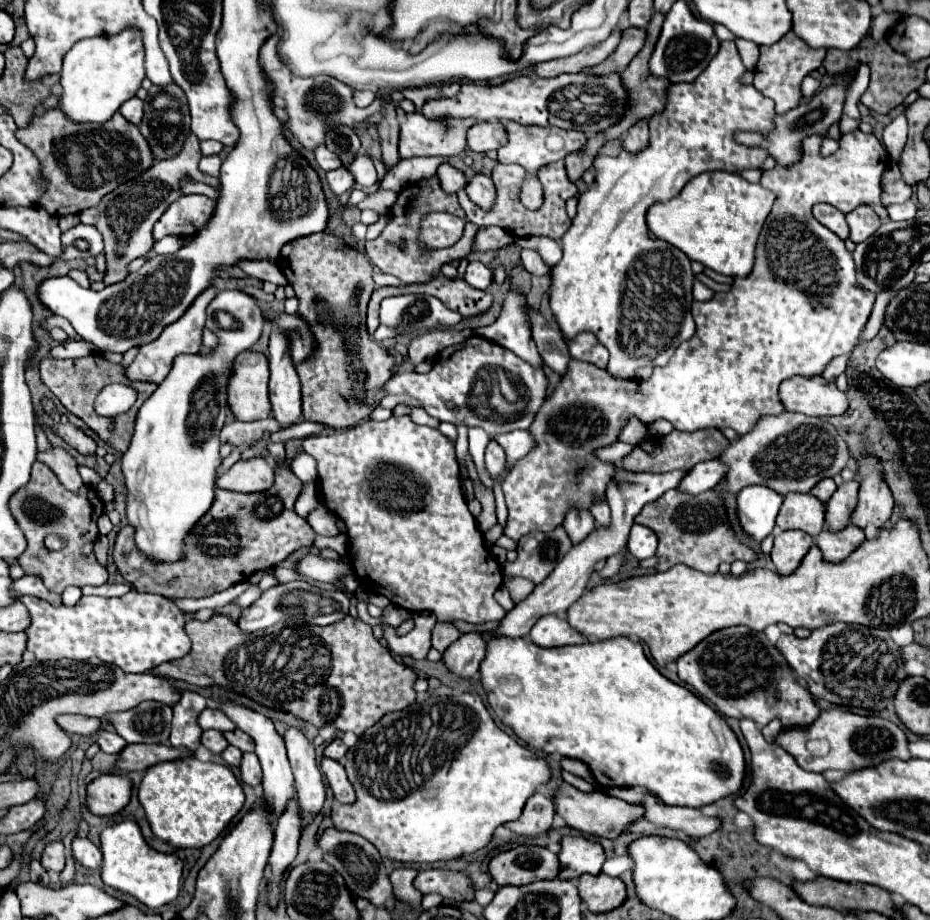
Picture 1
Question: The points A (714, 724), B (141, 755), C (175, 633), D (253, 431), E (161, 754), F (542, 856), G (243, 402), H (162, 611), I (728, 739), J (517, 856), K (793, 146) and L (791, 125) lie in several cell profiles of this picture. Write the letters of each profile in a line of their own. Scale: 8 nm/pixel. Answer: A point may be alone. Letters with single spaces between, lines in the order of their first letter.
A I
B E
C H
D
F J
G
K L

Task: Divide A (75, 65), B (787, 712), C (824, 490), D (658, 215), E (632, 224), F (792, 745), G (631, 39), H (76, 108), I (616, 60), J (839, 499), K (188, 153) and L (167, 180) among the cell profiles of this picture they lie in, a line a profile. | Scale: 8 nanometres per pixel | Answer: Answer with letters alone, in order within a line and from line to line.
A H
B
C
D
E
F
G I
J
K L

